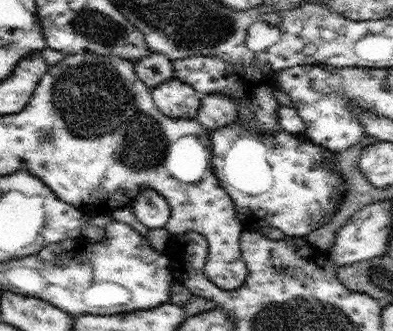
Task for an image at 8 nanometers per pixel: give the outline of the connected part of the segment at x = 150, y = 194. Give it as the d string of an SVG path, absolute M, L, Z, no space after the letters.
M142 188L135 196L131 208L140 223L149 229L165 227L171 216L166 198L150 188Z

